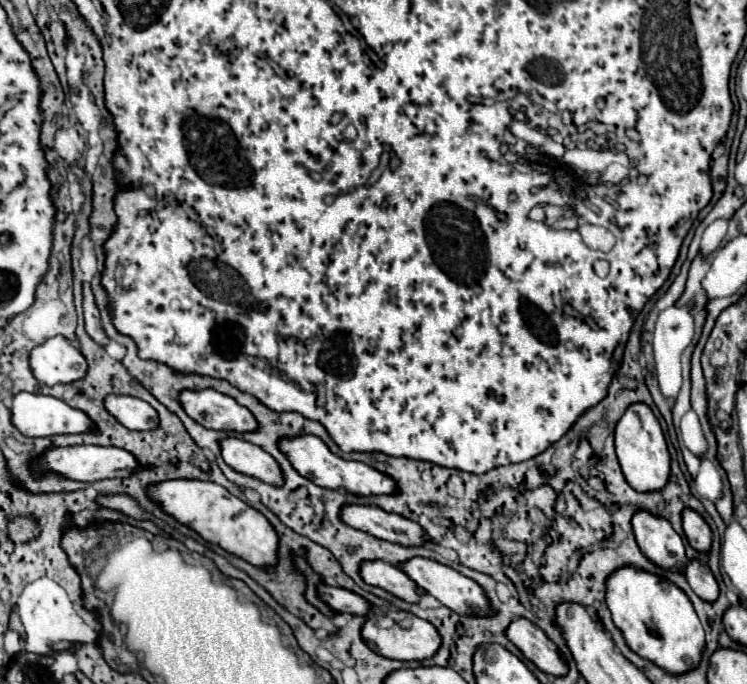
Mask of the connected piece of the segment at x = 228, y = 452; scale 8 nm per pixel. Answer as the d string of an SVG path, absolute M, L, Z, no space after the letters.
M235 436L223 438L223 440L219 440L219 444L221 444L221 454L223 454L225 464L229 464L233 470L259 478L273 486L283 484L279 464L267 452L263 452L259 446L245 442L241 438L235 438Z

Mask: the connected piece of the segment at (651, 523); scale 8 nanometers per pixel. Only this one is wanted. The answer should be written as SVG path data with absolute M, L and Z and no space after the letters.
M637 510L631 518L631 526L635 532L635 540L641 552L661 568L685 566L685 546L681 536L673 530L669 520L663 516L655 516L649 510Z

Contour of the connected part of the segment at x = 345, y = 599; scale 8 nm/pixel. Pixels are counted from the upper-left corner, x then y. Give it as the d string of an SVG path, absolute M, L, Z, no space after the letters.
M317 586L319 598L329 604L335 612L347 612L347 614L363 614L367 616L371 612L371 606L367 600L361 596L345 590L345 588L335 588L335 586Z

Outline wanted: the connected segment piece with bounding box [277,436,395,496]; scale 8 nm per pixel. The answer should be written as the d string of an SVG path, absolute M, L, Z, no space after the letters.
M293 436L293 438L279 438L279 450L289 458L291 466L307 480L315 482L317 486L323 488L345 488L347 492L359 494L359 496L369 496L369 494L391 494L395 492L395 482L391 482L391 478L387 478L385 474L379 474L377 470L373 470L371 466L363 464L363 462L355 462L355 460L343 460L339 456L335 456L327 444L317 438L317 436Z

